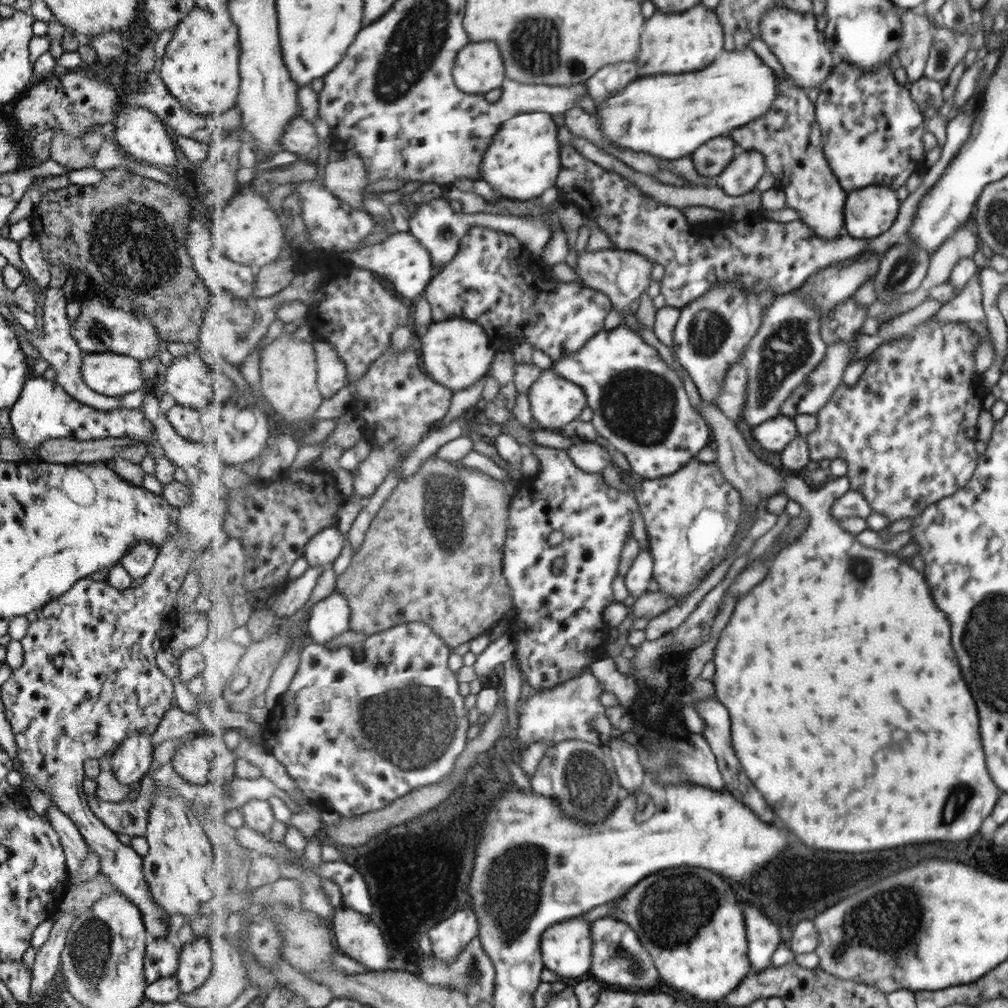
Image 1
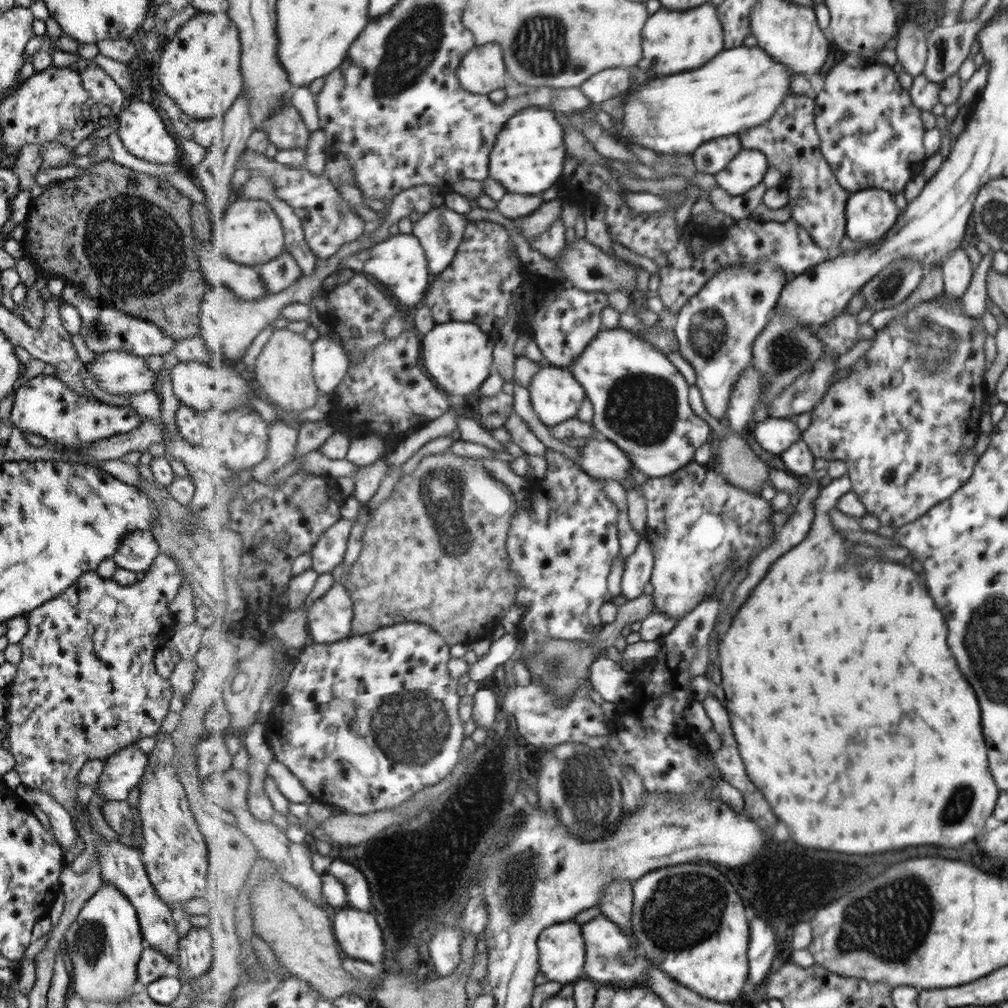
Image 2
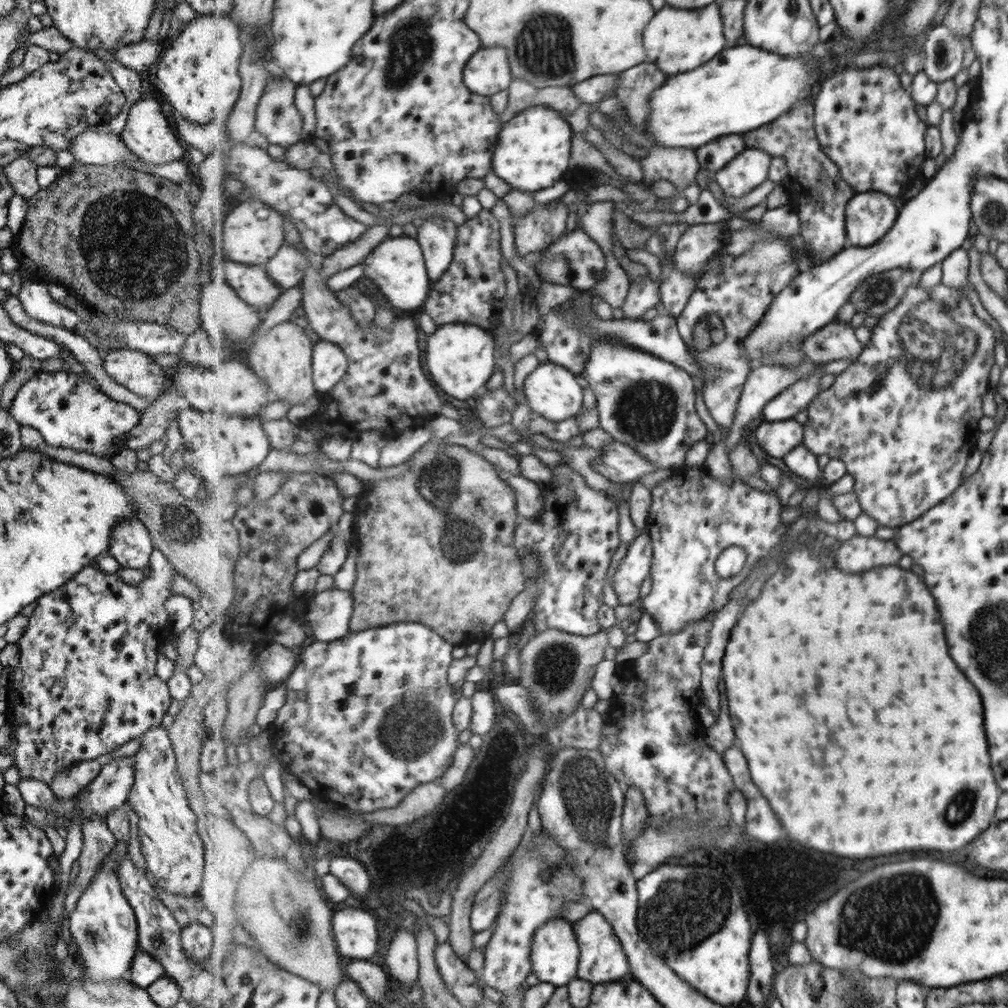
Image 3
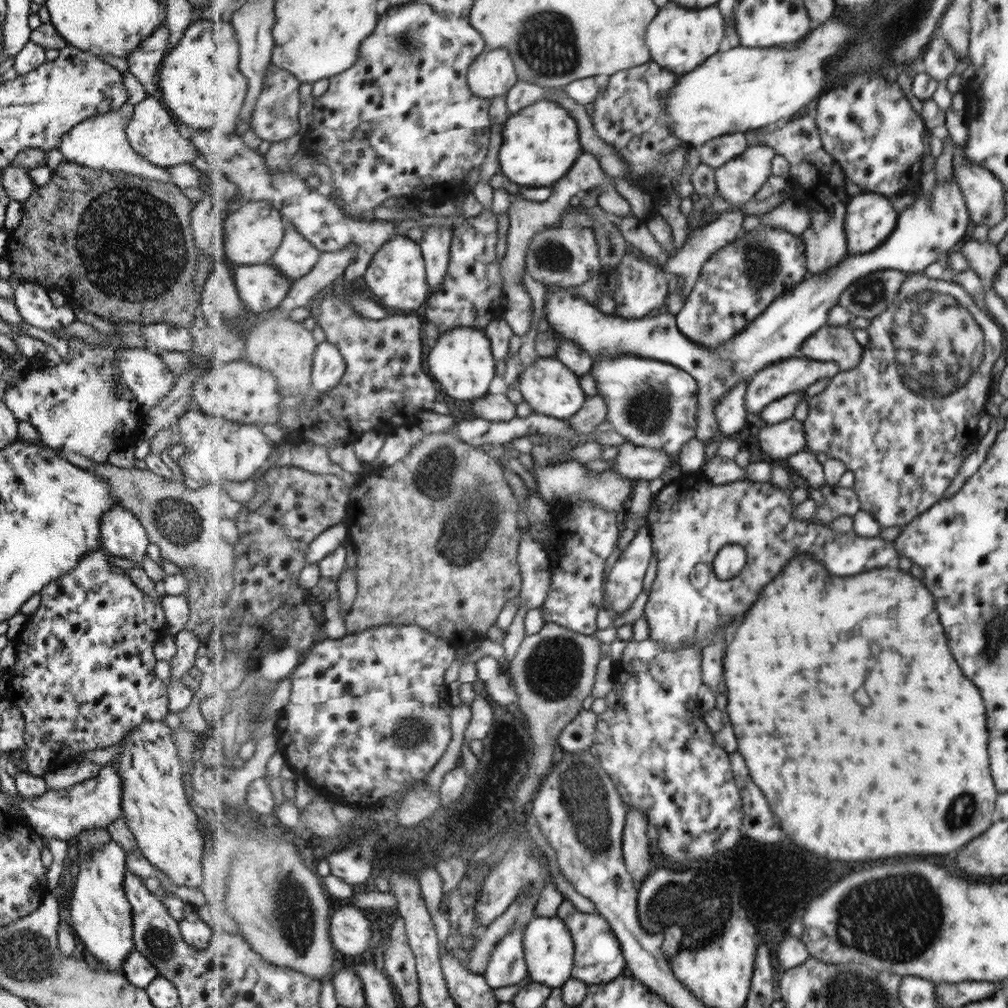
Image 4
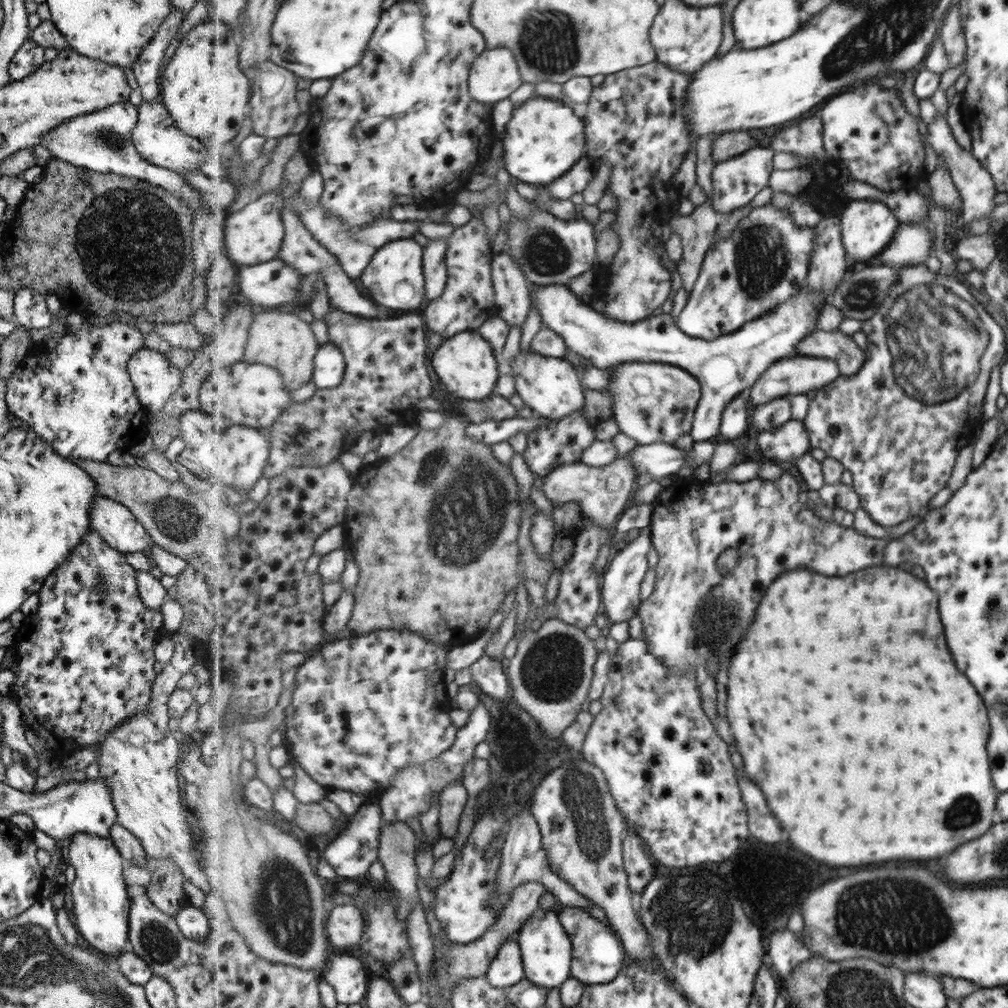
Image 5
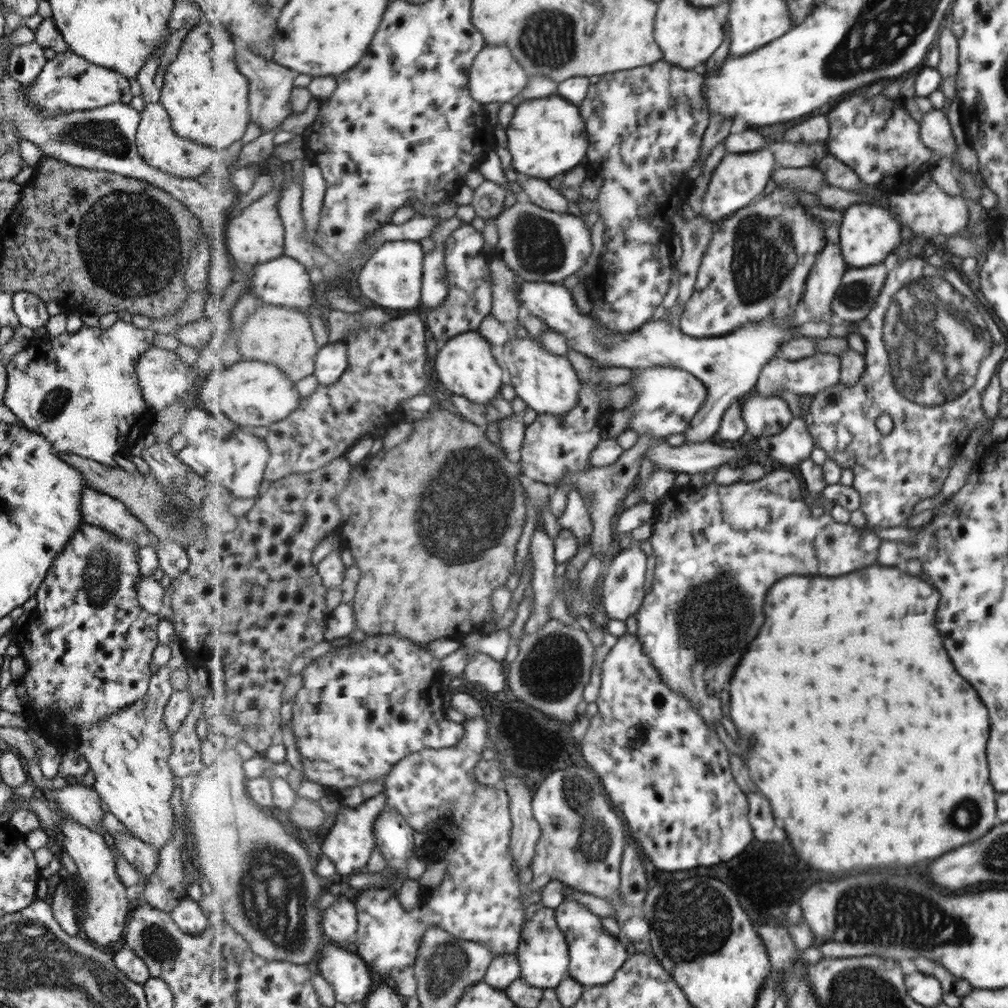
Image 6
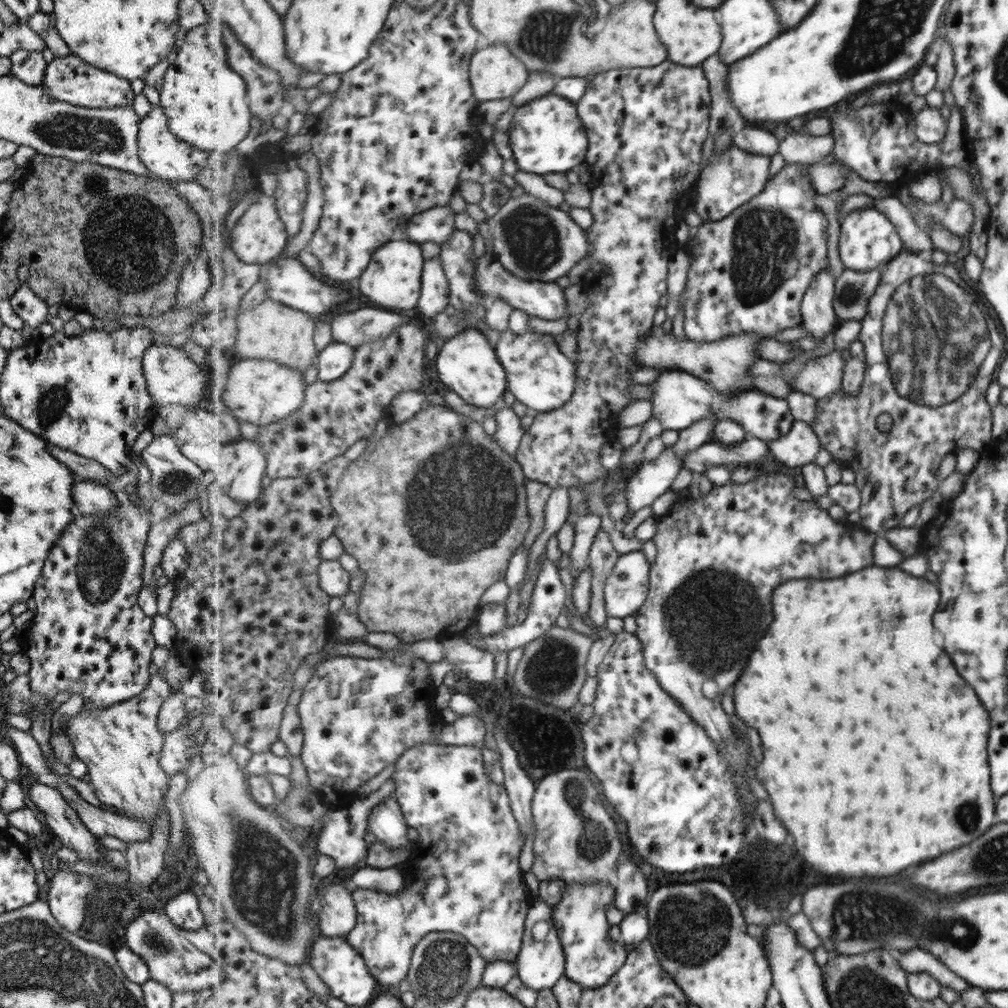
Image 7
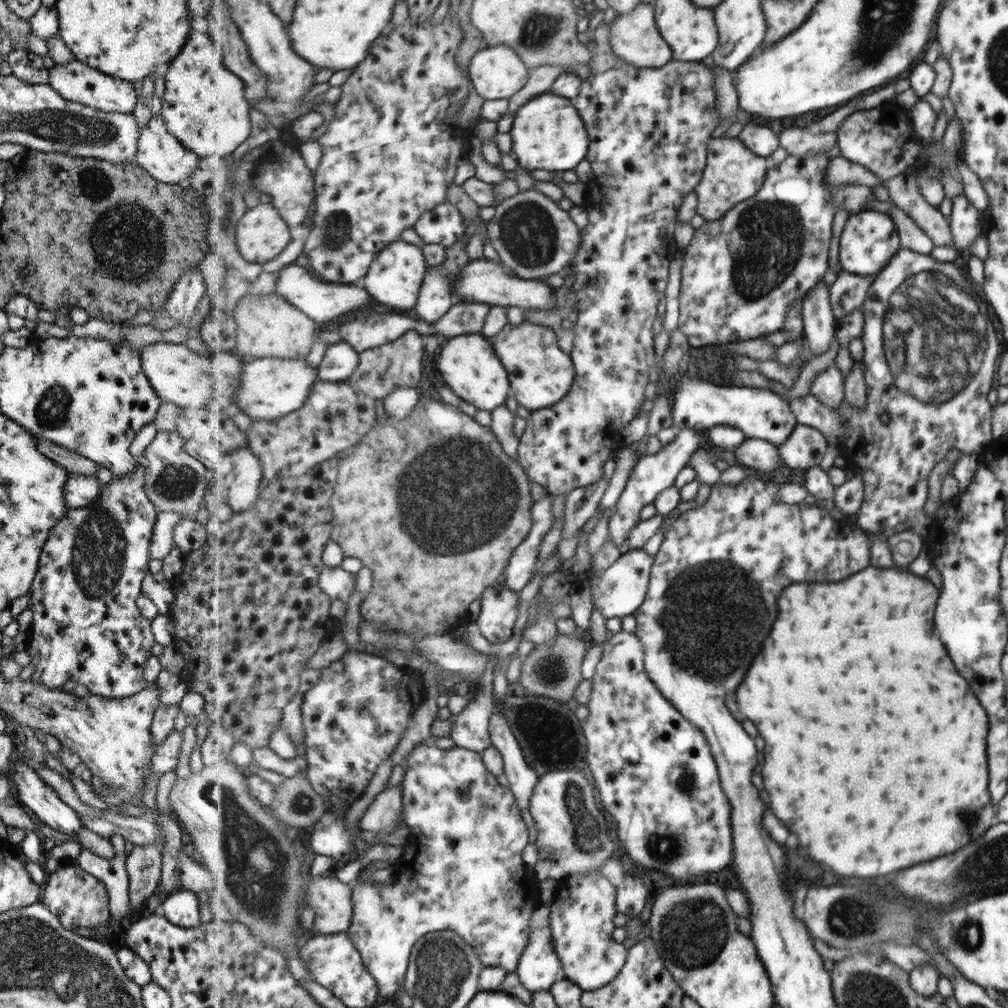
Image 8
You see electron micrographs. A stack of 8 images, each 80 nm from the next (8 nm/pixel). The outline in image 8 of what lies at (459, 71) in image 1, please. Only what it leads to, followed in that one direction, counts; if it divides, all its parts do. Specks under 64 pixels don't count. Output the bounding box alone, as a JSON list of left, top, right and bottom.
[469,45,530,100]

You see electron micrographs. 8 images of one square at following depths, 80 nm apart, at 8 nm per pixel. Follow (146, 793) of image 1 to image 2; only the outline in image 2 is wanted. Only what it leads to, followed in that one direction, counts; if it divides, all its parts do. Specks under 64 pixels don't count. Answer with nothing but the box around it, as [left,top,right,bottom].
[100,801,141,837]

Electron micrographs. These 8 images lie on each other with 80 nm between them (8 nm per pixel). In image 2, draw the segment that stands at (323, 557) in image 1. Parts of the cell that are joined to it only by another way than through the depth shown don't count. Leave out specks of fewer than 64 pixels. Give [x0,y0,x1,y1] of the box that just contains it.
[313,518,356,573]

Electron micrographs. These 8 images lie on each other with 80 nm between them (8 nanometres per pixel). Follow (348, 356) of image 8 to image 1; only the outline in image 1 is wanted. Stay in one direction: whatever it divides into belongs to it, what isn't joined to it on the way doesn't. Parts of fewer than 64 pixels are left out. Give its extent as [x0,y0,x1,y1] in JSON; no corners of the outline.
[314,339,349,399]

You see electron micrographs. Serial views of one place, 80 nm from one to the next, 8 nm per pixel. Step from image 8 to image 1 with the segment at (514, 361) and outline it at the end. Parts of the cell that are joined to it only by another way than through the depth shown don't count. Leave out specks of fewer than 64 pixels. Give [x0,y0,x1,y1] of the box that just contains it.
[528,369,589,430]

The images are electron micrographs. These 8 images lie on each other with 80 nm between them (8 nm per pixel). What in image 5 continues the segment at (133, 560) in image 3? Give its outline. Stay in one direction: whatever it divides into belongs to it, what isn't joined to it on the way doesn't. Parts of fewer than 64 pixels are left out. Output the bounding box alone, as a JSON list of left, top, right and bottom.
[88,495,152,555]

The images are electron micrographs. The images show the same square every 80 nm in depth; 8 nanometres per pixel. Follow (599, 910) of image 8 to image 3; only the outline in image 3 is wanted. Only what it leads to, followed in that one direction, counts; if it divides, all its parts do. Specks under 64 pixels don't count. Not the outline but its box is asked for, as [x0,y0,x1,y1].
[573,911,632,985]

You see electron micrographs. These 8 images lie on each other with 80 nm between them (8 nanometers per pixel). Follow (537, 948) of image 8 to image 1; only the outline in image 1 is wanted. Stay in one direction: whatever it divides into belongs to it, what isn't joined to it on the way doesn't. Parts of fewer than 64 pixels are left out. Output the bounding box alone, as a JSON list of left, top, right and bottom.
[541,916,593,978]

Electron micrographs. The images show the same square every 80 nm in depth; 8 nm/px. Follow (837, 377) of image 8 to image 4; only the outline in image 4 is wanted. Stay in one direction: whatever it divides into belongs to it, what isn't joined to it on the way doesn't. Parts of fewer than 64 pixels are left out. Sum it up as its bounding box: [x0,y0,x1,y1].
[745,355,841,414]

